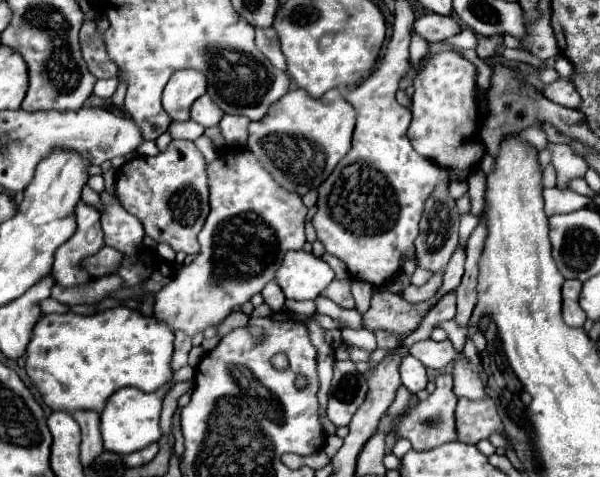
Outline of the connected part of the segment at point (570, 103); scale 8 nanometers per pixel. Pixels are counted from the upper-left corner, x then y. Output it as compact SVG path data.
M558 78L558 80L552 82L552 84L546 84L544 90L542 90L542 94L544 94L548 100L552 100L552 102L556 102L556 104L562 104L562 106L566 106L566 108L576 108L576 106L580 104L580 96L578 96L578 92L574 90L572 82L570 82L570 80L564 80L564 78Z

